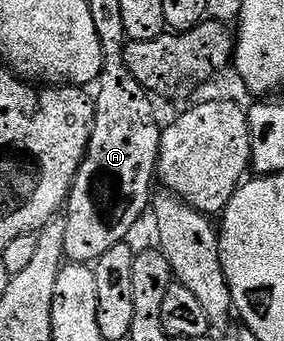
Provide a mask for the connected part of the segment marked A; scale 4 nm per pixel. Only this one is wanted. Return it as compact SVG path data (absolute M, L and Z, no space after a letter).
M96 26L97 37L101 40L102 48L102 72L98 79L98 96L97 92L94 98L95 110L94 110L94 122L93 122L93 132L90 135L89 146L86 150L86 156L82 161L81 166L78 168L77 178L74 180L74 185L71 188L70 198L66 203L66 240L65 240L65 257L71 263L77 264L94 264L100 259L104 254L112 248L112 246L123 243L128 234L128 230L132 228L136 220L140 218L141 214L144 213L146 209L149 209L152 200L152 182L155 183L157 175L157 165L159 156L159 142L162 140L162 124L158 122L156 118L156 110L152 102L153 97L151 93L147 91L146 88L140 86L140 82L137 82L135 76L130 70L128 70L127 63L124 62L123 50L126 48L128 43L128 37L124 26Z

